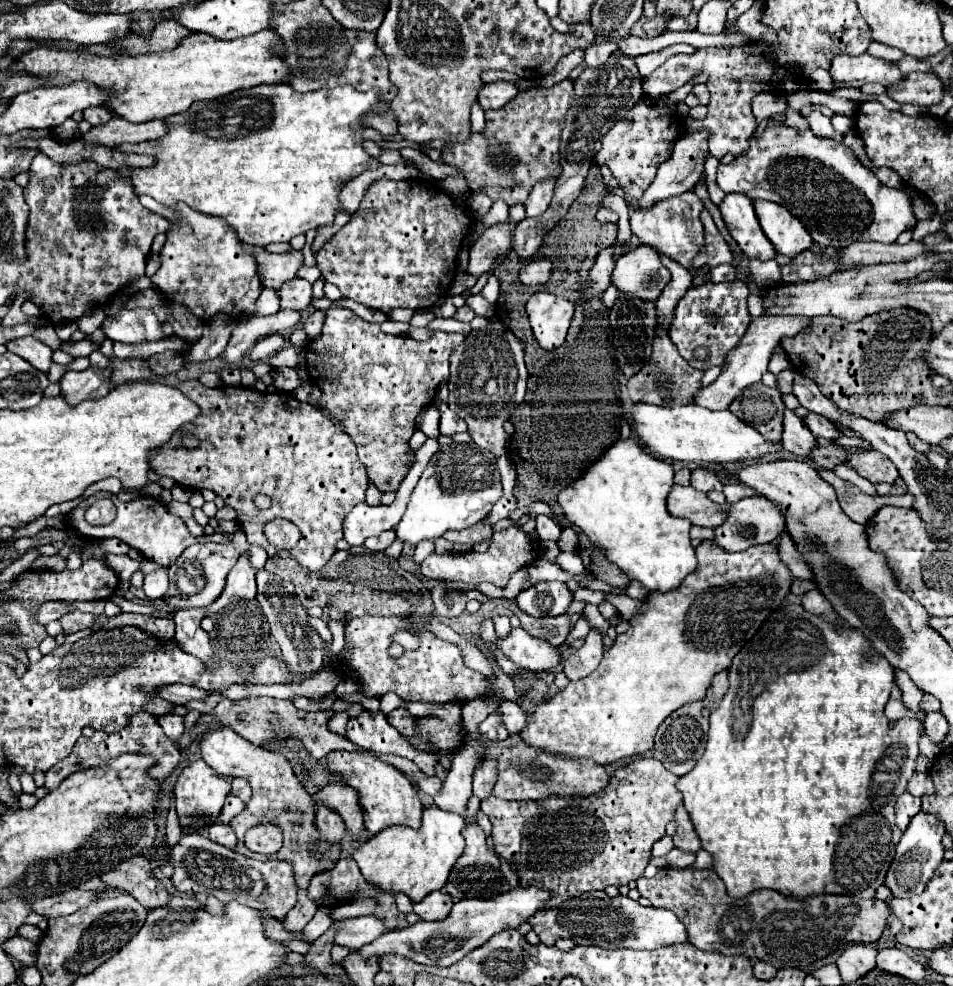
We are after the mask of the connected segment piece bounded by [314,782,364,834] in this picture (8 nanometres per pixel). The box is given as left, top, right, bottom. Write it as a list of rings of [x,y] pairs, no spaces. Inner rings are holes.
[[[344,782],[328,784],[318,794],[314,794],[314,800],[316,802],[324,802],[328,808],[338,812],[344,818],[346,828],[350,832],[354,832],[354,834],[364,830],[362,808],[360,808],[360,800],[358,798],[360,798],[358,792],[352,786],[344,784]]]

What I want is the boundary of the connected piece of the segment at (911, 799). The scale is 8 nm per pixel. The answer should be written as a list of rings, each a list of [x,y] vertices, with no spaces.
[[[900,794],[896,800],[896,826],[902,830],[908,828],[908,822],[920,812],[920,798],[906,794]]]

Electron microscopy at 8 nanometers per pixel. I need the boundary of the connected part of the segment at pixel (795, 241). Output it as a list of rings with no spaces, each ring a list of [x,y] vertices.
[[[754,200],[754,208],[764,234],[774,244],[778,254],[794,258],[814,244],[808,230],[784,206],[768,200]]]

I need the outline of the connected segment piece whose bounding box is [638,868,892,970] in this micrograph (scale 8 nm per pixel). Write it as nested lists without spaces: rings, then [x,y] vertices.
[[[660,868],[654,878],[640,878],[638,890],[644,894],[654,908],[672,910],[678,920],[686,926],[688,942],[700,950],[712,950],[726,956],[746,956],[750,960],[762,960],[772,964],[776,970],[800,968],[808,970],[818,960],[826,958],[836,950],[844,950],[850,944],[870,944],[876,942],[886,924],[890,906],[884,900],[872,898],[862,900],[858,896],[812,896],[804,902],[782,896],[772,890],[756,890],[746,898],[730,898],[726,894],[724,882],[712,870],[694,870],[694,868]]]

